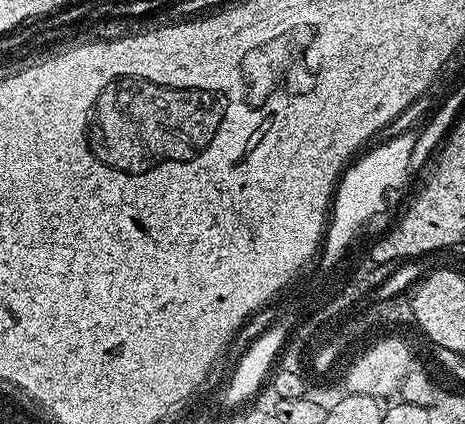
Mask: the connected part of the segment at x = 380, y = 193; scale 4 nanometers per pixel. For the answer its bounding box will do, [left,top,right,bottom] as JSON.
[327,133,414,250]

